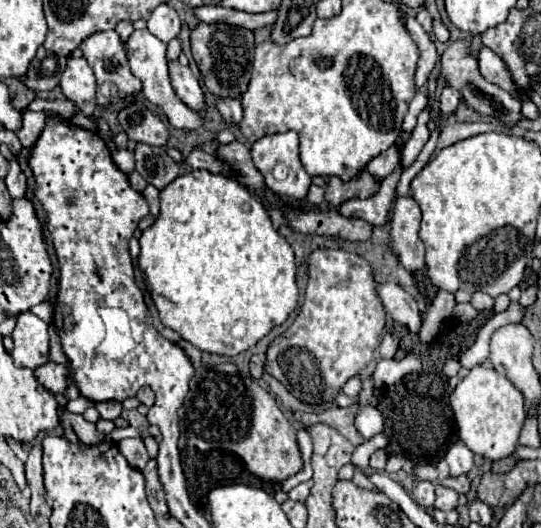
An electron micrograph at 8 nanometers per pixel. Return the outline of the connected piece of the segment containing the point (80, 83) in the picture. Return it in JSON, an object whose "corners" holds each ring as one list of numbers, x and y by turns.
{"corners":[[69,57,67,69,63,71,63,77,61,77,61,89,63,89,63,95,69,101,73,101,85,117,91,119,95,129,99,129,99,121,93,117,95,115,95,91,97,91,95,75,83,57,81,59]]}

